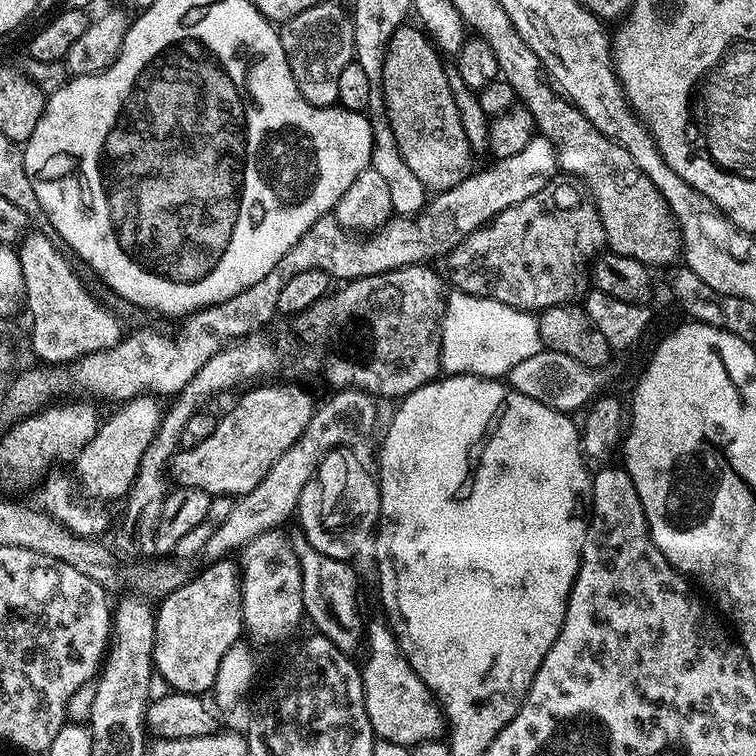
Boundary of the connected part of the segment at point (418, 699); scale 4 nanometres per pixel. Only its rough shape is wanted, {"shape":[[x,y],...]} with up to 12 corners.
{"shape":[[383,619],[366,624],[366,714],[385,744],[437,739],[432,691]]}

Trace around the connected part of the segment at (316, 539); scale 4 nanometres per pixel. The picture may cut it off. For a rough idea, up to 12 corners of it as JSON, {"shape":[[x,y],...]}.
{"shape":[[352,450],[327,452],[298,524],[351,561],[380,519],[380,485]]}

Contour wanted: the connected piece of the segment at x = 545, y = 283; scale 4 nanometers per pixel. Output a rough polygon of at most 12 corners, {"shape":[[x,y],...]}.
{"shape":[[551,180],[447,253],[459,291],[539,314],[605,247],[583,183]]}

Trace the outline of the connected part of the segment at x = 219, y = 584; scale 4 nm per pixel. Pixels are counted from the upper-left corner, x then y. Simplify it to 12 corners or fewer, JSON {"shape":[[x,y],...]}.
{"shape":[[237,565],[185,579],[156,608],[152,662],[211,693],[245,631]]}

